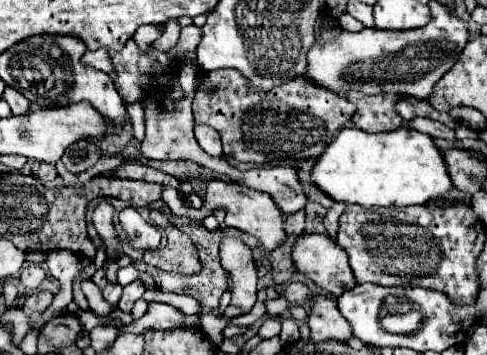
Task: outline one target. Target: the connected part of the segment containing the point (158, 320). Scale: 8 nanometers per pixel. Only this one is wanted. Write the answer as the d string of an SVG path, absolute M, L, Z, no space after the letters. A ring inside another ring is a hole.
M151 302L147 312L137 320L127 324L127 332L143 334L147 328L157 328L157 330L173 330L173 328L201 328L201 318L197 314L183 314L181 310L161 304L161 302Z

